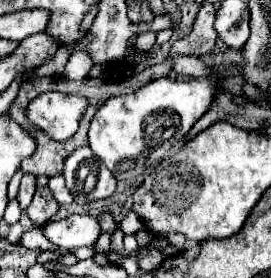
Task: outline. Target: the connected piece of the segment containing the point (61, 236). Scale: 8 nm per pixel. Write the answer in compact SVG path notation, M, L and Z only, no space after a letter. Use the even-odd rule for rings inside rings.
M69 215L61 221L43 225L43 235L57 247L71 251L77 247L93 247L101 235L99 221L89 215Z

